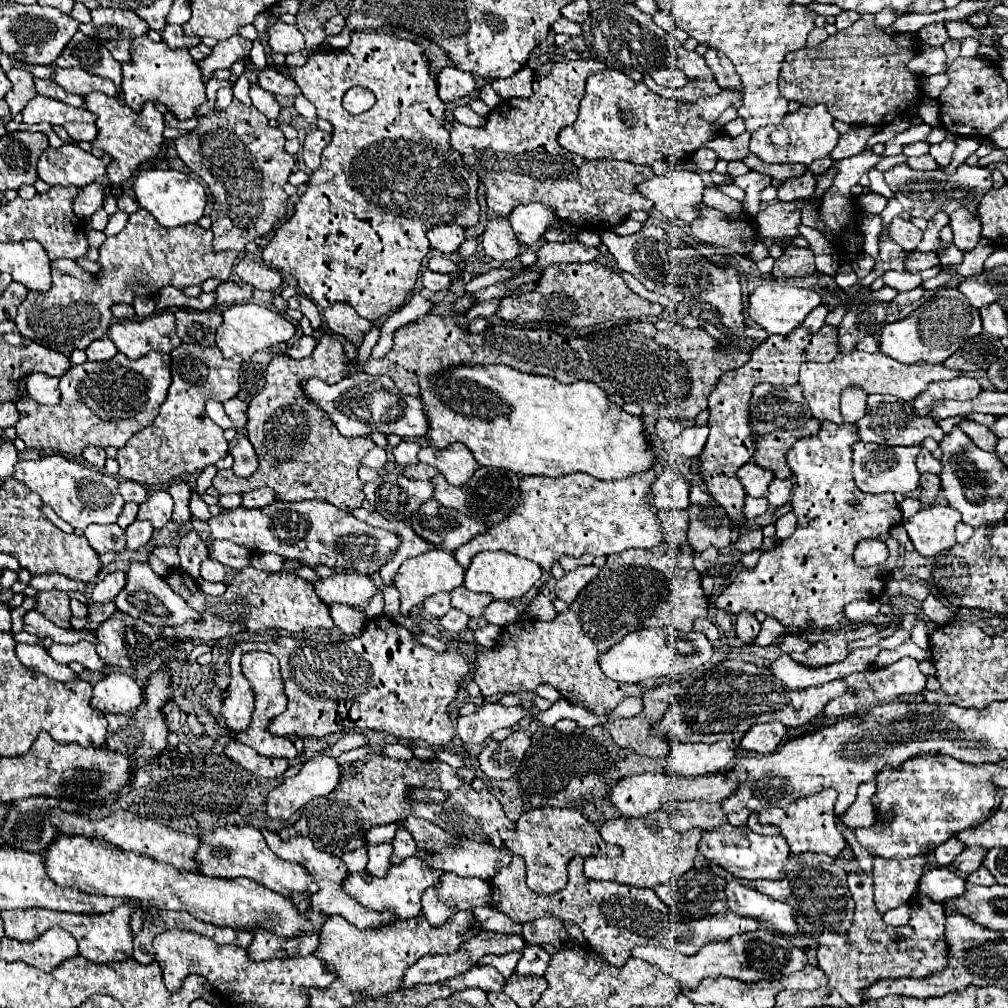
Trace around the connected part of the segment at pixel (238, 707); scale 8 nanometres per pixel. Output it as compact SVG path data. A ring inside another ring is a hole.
M230 674L228 696L224 698L222 706L226 726L234 728L236 732L244 732L244 728L252 724L252 712L254 712L254 692L250 684L246 682L244 674Z

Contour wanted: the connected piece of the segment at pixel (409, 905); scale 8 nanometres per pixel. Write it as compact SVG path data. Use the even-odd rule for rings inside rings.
M412 856L412 858L406 858L398 866L392 866L384 878L376 878L376 876L368 874L366 870L348 874L344 878L342 888L364 908L376 910L376 912L392 912L396 918L406 920L406 918L414 918L420 914L420 910L422 910L420 898L426 888L430 888L438 882L440 874L442 874L440 870L432 870L424 862L420 862L418 858Z

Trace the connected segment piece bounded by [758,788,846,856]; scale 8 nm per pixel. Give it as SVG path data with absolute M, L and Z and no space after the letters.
M824 788L822 792L818 792L814 796L794 800L788 808L764 808L764 810L758 812L758 820L762 824L778 826L782 836L788 840L790 850L794 854L822 852L822 854L828 854L828 856L838 856L844 850L846 840L836 828L834 804L836 804L836 790Z

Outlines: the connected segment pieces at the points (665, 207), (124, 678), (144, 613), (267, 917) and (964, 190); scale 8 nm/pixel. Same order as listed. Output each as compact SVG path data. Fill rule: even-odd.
M672 170L672 172L666 172L664 176L654 176L652 180L642 182L638 186L638 192L642 196L646 196L648 200L652 200L654 208L658 212L662 212L666 218L680 218L680 220L692 222L700 214L700 208L696 208L696 206L702 204L702 192L704 192L704 188L706 186L704 186L700 174L688 172L688 170Z
M110 672L100 682L96 682L90 704L100 712L130 714L142 704L142 690L128 674Z
M132 562L128 572L126 572L126 586L122 588L122 592L116 596L114 600L116 608L132 618L142 618L146 620L148 624L152 626L172 626L172 624L182 624L184 620L198 620L200 614L194 612L176 592L172 592L172 588L168 588L168 584L150 568L148 562ZM156 604L164 604L168 608L168 614L166 616L156 616L150 608L156 606Z
M58 836L52 846L46 850L46 868L48 876L66 888L76 888L86 894L104 894L104 896L118 896L118 898L136 898L146 906L154 906L160 910L186 910L196 920L204 920L216 926L228 926L236 930L248 930L254 932L256 928L264 928L274 932L282 938L302 936L302 932L308 932L312 924L304 920L300 908L292 908L292 902L248 878L212 878L204 876L200 872L180 872L172 868L170 864L162 864L156 860L150 860L146 856L136 856L132 852L124 852L122 848L116 848L114 844L108 844L100 838L88 838L88 836Z
M900 164L894 166L892 170L884 172L884 180L890 186L890 190L894 192L894 198L904 206L904 212L908 212L910 216L918 216L924 220L930 220L936 212L946 212L952 214L956 208L968 208L970 212L974 212L978 208L982 196L992 188L992 176L988 170L978 168L978 166L968 166L962 164L960 168L956 168L954 174L944 172L942 168L936 170L928 170L928 172L916 172L912 168L908 168L908 164ZM968 194L972 194L974 198L968 200Z

